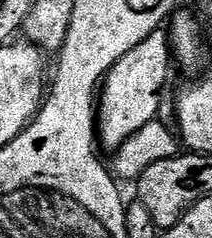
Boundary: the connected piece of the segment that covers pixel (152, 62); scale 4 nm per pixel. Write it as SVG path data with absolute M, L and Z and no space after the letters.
M167 31L150 34L130 54L108 71L102 81L102 103L98 108L98 140L111 150L118 150L128 139L144 131L160 112L160 95L168 84L168 71L174 68L174 48Z

